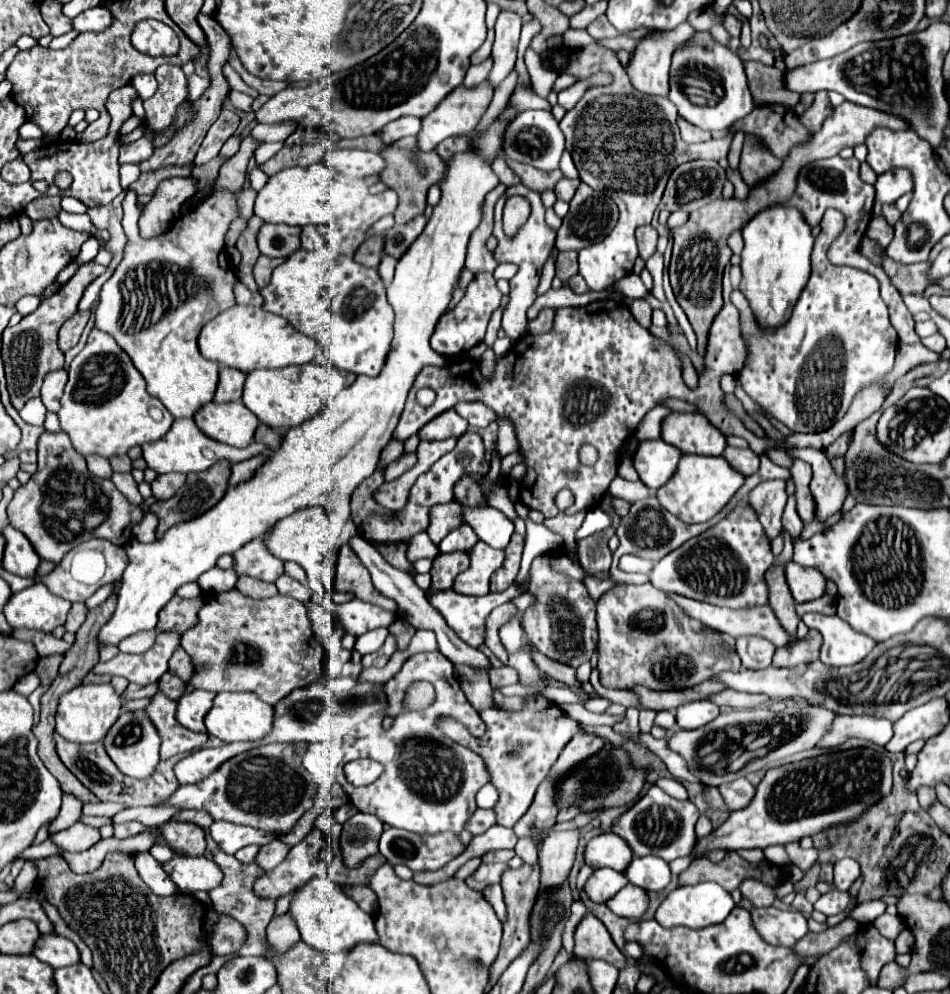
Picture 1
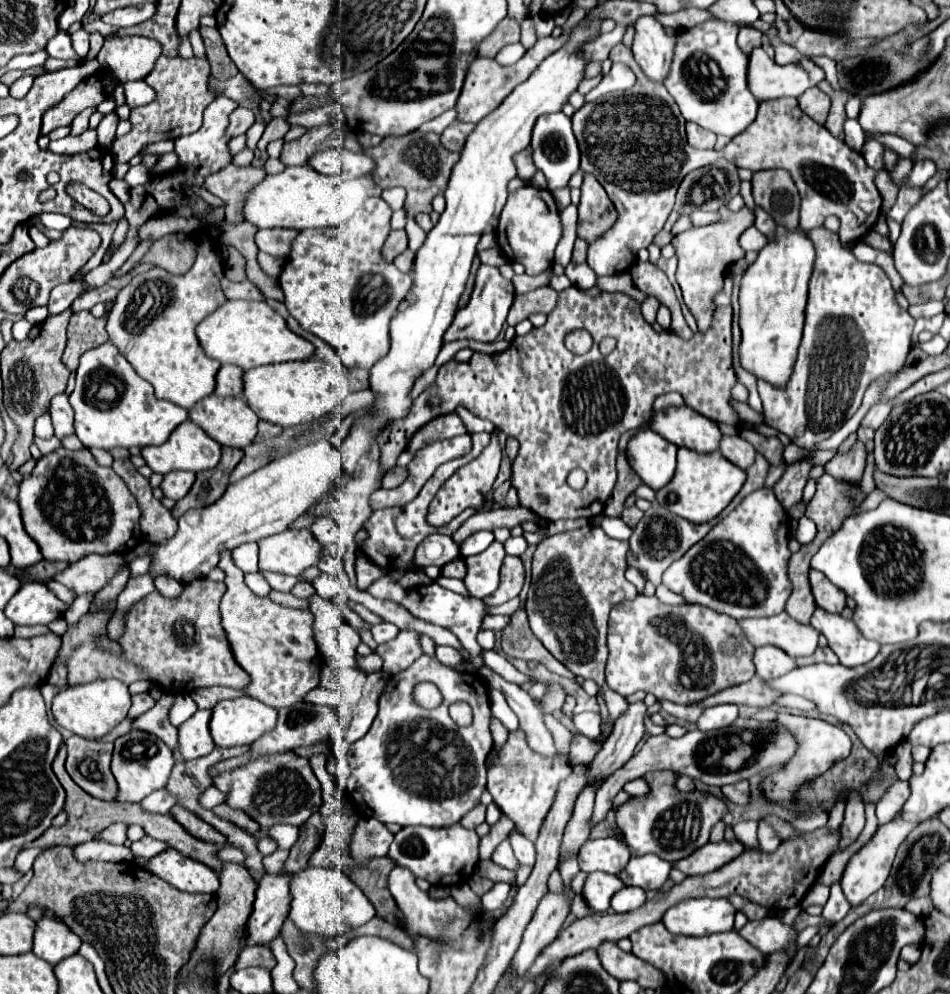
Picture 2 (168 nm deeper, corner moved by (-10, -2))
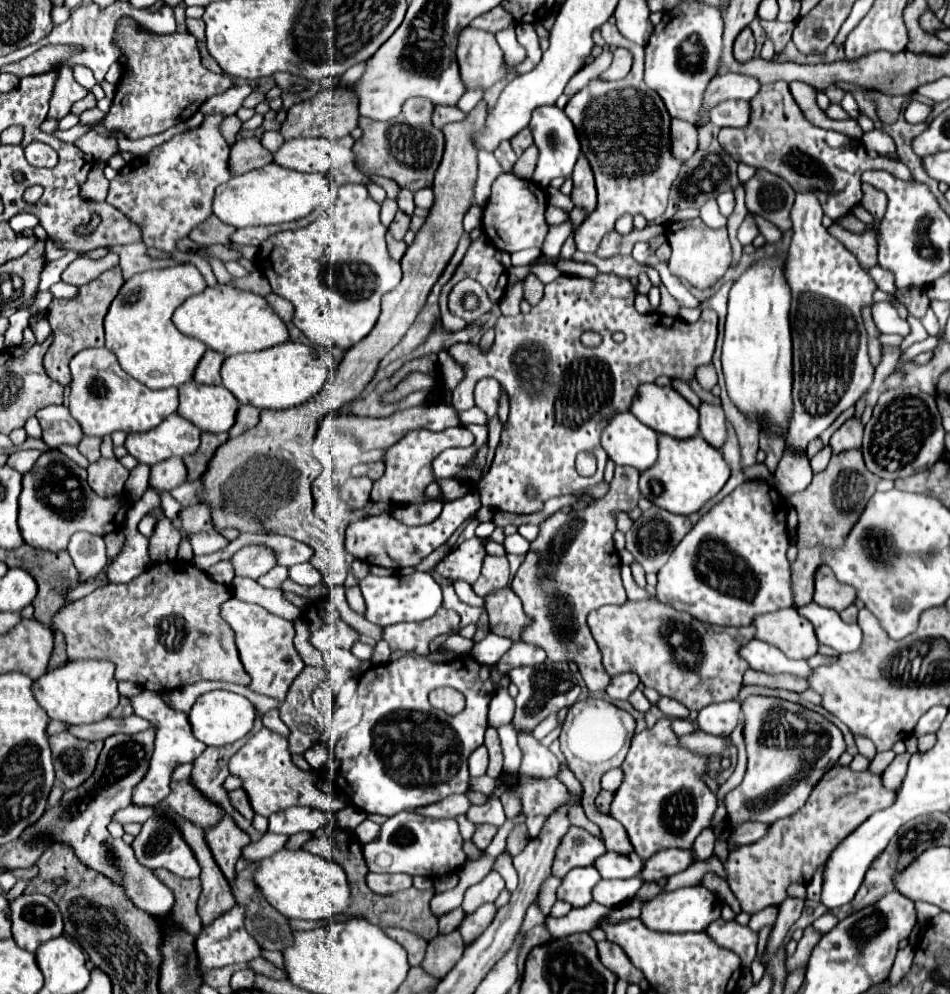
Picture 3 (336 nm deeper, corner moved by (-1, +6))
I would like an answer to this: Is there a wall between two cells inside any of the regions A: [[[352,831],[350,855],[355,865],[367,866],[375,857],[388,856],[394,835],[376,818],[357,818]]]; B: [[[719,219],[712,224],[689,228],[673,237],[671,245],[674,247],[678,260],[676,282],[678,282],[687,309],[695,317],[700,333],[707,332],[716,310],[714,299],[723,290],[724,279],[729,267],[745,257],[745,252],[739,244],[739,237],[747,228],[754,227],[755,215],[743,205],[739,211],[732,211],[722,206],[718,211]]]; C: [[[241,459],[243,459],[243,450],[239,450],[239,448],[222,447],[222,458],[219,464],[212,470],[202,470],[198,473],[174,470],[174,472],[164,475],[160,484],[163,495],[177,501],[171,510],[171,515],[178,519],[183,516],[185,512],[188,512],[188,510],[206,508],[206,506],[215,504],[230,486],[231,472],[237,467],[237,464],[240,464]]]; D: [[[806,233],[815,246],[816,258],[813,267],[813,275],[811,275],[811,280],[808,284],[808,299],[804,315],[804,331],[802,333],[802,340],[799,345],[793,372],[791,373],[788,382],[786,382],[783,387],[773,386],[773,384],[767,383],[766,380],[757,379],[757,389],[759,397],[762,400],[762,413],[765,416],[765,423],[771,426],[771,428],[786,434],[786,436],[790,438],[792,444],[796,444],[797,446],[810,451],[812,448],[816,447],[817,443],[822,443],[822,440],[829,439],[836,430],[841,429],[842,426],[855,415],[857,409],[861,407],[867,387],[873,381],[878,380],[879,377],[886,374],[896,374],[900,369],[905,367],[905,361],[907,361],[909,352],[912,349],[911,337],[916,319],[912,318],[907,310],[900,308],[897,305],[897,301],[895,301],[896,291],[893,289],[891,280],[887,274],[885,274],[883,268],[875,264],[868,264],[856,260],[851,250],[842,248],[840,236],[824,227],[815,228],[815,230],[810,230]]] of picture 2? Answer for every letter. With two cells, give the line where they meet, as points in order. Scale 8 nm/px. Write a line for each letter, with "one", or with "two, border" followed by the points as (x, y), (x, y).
A: one
B: one
C: two, border (196, 473), (195, 479), (188, 491), (177, 501)
D: one

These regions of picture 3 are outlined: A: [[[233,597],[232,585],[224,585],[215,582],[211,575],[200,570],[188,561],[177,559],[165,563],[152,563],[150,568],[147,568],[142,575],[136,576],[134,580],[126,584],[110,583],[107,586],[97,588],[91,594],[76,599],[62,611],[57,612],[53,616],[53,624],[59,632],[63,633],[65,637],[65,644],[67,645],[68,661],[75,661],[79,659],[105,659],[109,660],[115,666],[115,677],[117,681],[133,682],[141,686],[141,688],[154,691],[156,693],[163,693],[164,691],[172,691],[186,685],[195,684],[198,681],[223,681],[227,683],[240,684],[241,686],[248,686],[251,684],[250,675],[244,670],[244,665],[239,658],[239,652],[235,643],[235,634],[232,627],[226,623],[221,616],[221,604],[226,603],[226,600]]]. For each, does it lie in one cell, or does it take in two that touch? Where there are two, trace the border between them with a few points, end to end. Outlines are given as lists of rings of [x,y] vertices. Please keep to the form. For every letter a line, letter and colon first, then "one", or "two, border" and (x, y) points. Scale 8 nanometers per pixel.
A: one

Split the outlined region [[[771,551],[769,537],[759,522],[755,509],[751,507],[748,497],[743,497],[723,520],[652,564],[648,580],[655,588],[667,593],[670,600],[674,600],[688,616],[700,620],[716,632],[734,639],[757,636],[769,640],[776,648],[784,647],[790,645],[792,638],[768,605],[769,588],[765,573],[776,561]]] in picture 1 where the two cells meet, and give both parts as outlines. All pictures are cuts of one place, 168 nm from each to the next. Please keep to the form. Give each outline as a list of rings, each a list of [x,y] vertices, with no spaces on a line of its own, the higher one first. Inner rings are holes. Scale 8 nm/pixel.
[[[748,497],[711,528],[690,538],[669,555],[652,564],[648,580],[665,593],[676,593],[692,600],[729,609],[768,605],[769,588],[765,573],[774,565],[769,537]]]
[[[668,593],[667,595],[670,597],[670,600],[674,600],[688,616],[692,616],[692,618],[700,620],[706,627],[716,630],[716,632],[732,636],[734,639],[744,636],[757,636],[769,640],[776,648],[788,646],[792,641],[790,634],[781,626],[781,622],[776,618],[775,612],[773,612],[773,609],[771,609],[769,605],[745,609],[729,609],[721,606],[713,606],[698,600],[692,600],[691,598],[680,596],[680,594],[676,593]]]

